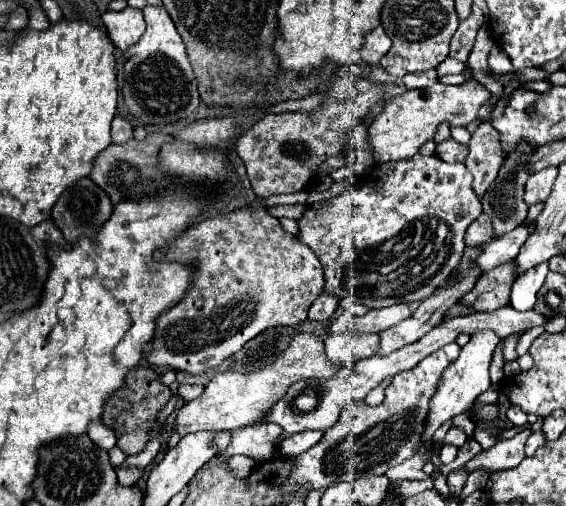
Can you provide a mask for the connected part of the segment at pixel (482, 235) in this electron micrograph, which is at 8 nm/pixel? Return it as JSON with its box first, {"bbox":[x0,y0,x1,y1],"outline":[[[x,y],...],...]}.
{"bbox":[466,214,494,248],"outline":[[[480,214],[466,230],[466,246],[470,248],[484,246],[492,238],[494,238],[494,228],[490,226],[490,218],[486,218],[486,214]]]}

